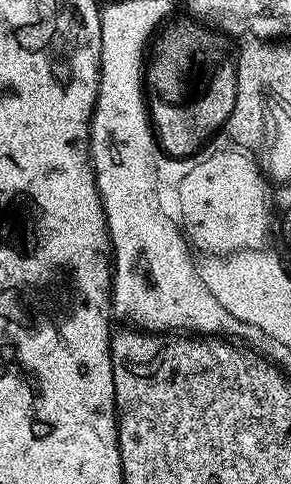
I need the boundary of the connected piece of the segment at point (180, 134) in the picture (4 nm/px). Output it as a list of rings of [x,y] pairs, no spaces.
[[[229,58],[219,60],[204,83],[204,94],[190,104],[168,102],[159,98],[149,103],[148,113],[155,140],[170,157],[186,158],[194,154],[208,139],[223,129],[230,119],[233,105],[236,104],[237,63]]]

